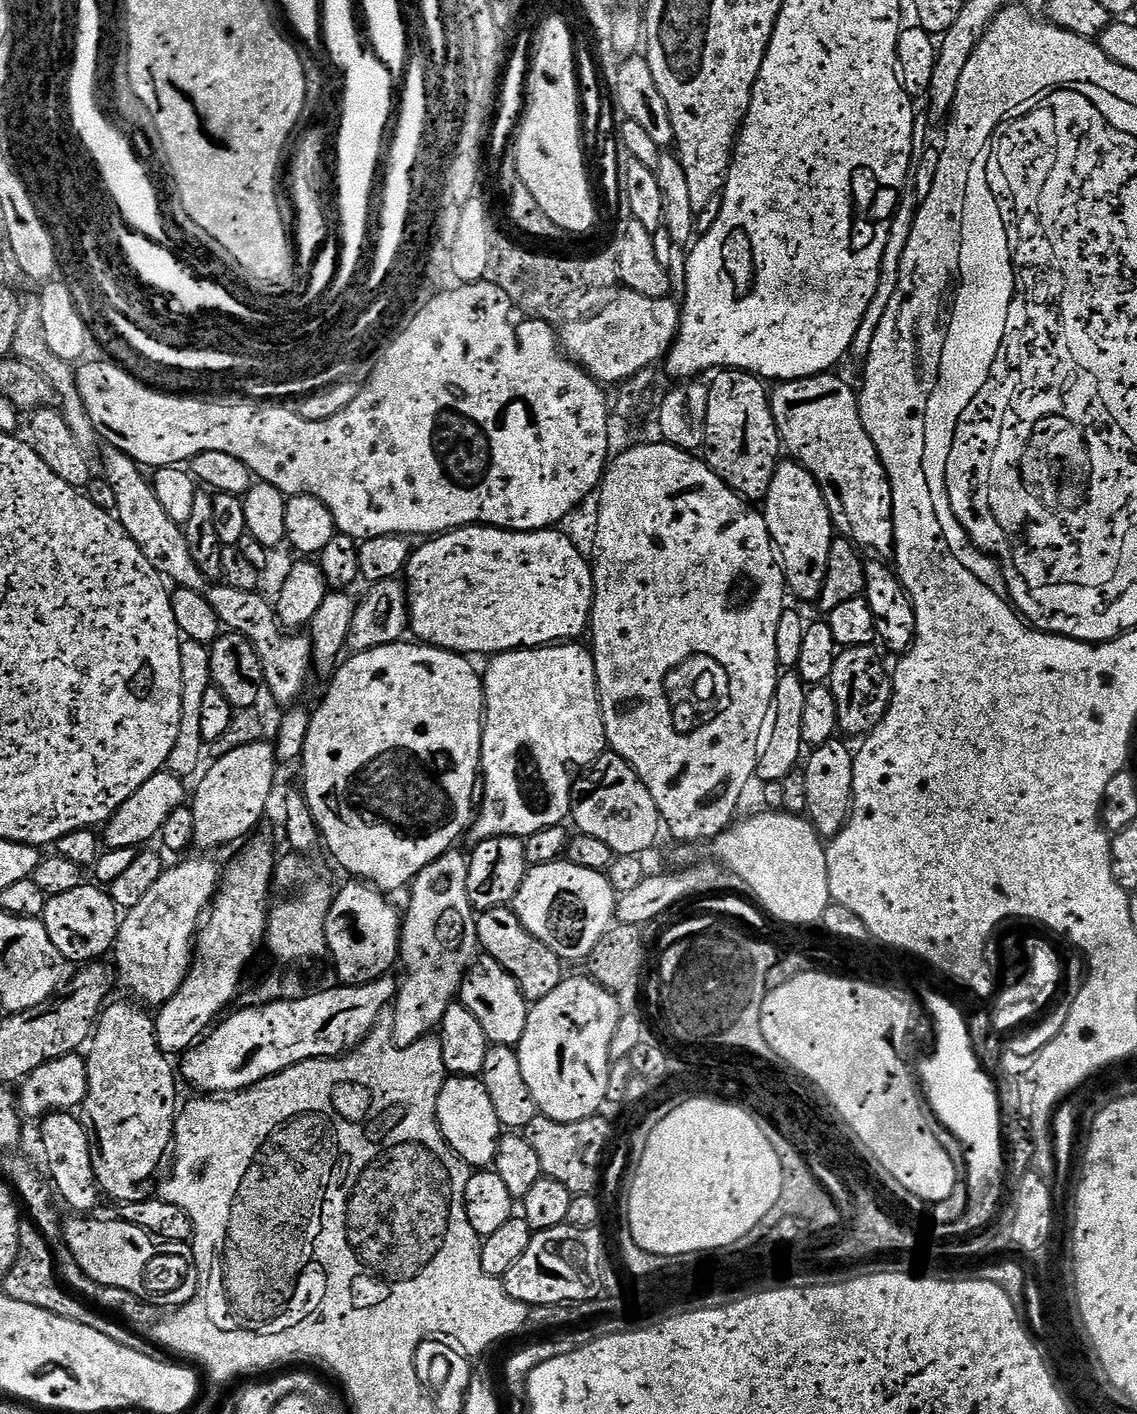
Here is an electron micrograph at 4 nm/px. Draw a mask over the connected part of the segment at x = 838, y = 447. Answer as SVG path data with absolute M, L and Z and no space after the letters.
M821 374L777 383L771 389L770 399L781 445L786 449L787 455L818 482L832 515L833 529L843 539L851 540L857 549L869 548L877 557L891 557L894 552L892 482L870 434L866 434L866 426L862 426L857 389L851 388L846 381L839 380L836 374Z

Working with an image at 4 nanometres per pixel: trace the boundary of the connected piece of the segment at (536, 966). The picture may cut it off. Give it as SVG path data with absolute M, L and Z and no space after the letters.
M511 907L483 909L476 916L476 942L483 955L494 958L494 962L498 962L502 970L515 978L525 1000L529 1002L541 1000L565 979L565 961L554 954L550 946L538 942L538 938L529 934Z

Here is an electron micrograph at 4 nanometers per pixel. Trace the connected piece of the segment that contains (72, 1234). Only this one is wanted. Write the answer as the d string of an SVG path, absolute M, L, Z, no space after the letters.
M92 1218L65 1219L62 1224L62 1237L67 1255L72 1257L78 1267L91 1280L102 1286L114 1286L118 1290L130 1290L130 1294L145 1297L148 1292L148 1276L144 1271L155 1262L159 1256L176 1256L176 1261L169 1266L168 1272L176 1276L180 1284L184 1284L184 1293L156 1292L150 1299L154 1306L168 1310L173 1306L188 1304L198 1290L200 1275L196 1269L196 1259L192 1253L191 1243L157 1240L151 1232L142 1230L130 1222L113 1218L113 1220L88 1220Z

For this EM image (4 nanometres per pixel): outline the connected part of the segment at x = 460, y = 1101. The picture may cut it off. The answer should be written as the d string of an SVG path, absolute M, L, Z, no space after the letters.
M452 1074L445 1079L436 1107L436 1121L448 1145L473 1169L487 1169L495 1161L502 1125L498 1122L498 1114L494 1114L490 1094L486 1094L483 1083L477 1077Z

